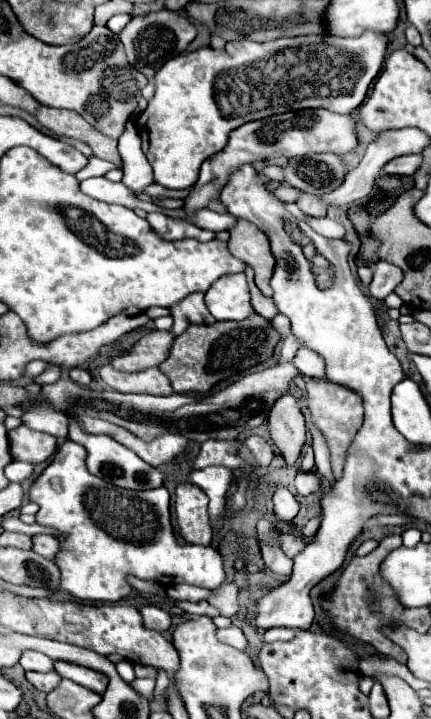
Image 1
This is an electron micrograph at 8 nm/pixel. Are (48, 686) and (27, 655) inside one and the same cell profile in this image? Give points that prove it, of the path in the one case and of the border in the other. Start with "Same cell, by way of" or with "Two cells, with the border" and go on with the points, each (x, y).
Two cells, with the border (25, 671), (48, 673), (50, 672), (50, 670), (54, 670)

